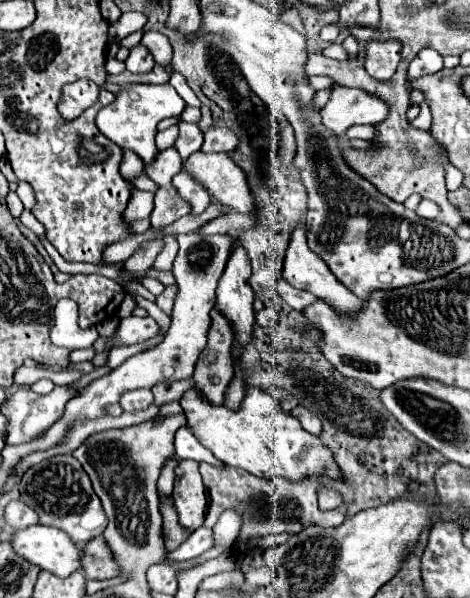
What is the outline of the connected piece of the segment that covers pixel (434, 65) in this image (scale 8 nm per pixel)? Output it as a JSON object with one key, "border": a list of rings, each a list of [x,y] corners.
{"border":[[[424,49],[420,51],[420,55],[416,55],[416,59],[412,59],[410,67],[408,67],[408,91],[412,87],[412,81],[428,75],[428,73],[436,73],[442,69],[442,55],[438,51],[432,49]]]}

